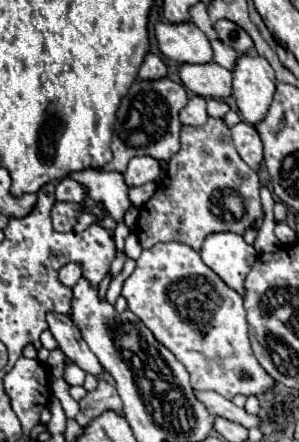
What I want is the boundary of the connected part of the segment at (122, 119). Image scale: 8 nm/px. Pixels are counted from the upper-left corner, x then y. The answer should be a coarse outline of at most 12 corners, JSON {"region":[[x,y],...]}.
{"region":[[167,77],[135,79],[121,99],[113,159],[171,159],[189,97]]}

